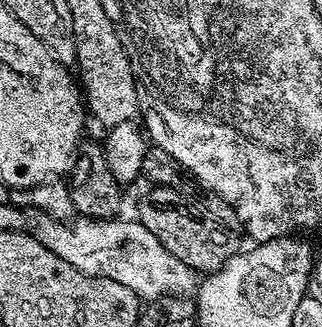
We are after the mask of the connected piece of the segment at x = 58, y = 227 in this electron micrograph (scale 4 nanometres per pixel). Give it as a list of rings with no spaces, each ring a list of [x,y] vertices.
[[[43,213],[35,216],[36,224],[30,227],[30,234],[39,243],[46,245],[50,253],[62,257],[74,269],[87,275],[101,275],[110,281],[118,281],[118,285],[126,285],[126,289],[134,289],[134,293],[142,301],[161,299],[167,295],[188,297],[197,290],[198,275],[191,271],[146,225],[138,221],[132,223],[125,217],[113,219],[73,218],[65,222]]]

